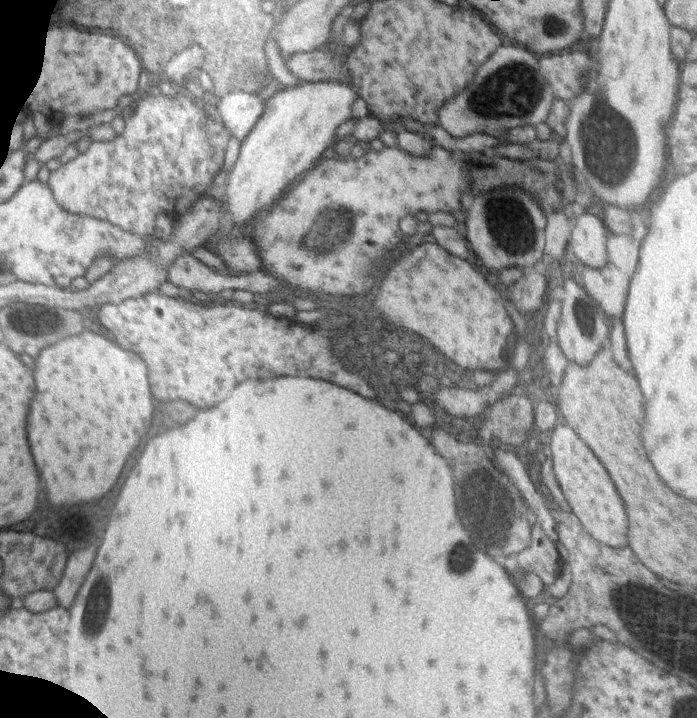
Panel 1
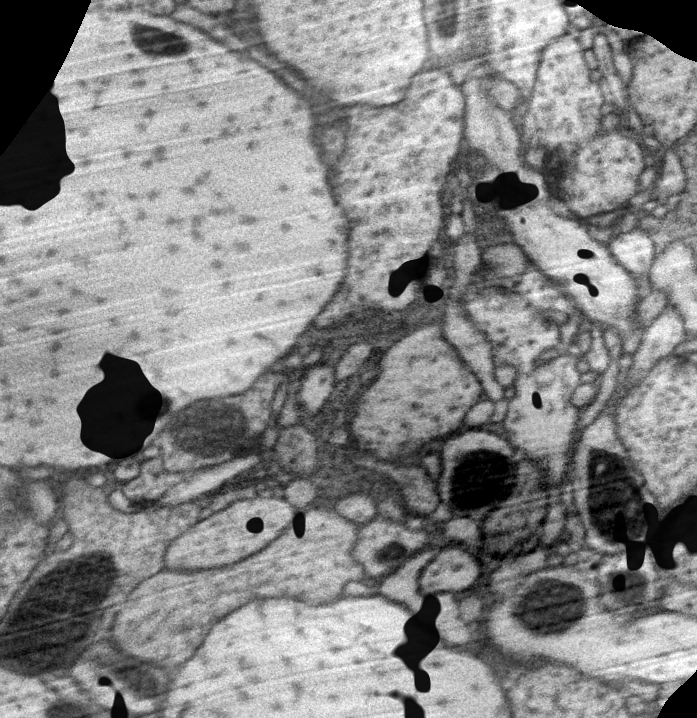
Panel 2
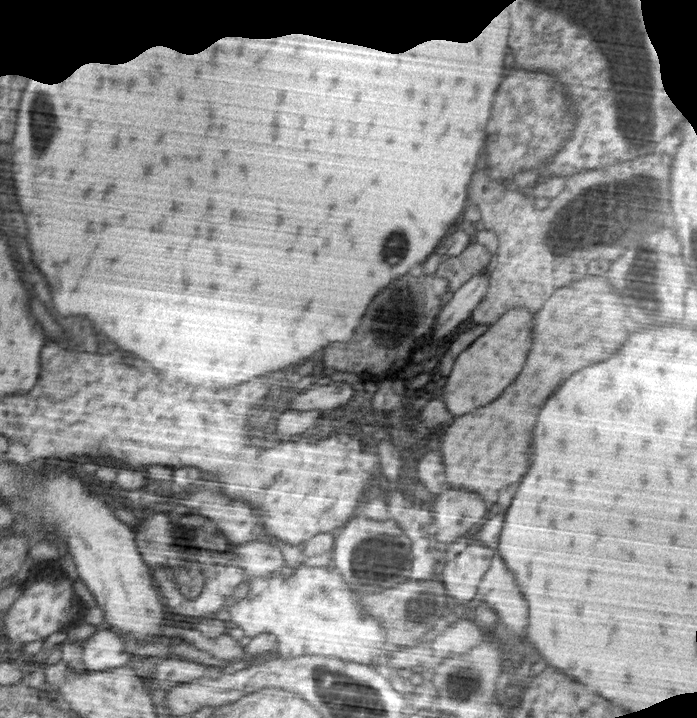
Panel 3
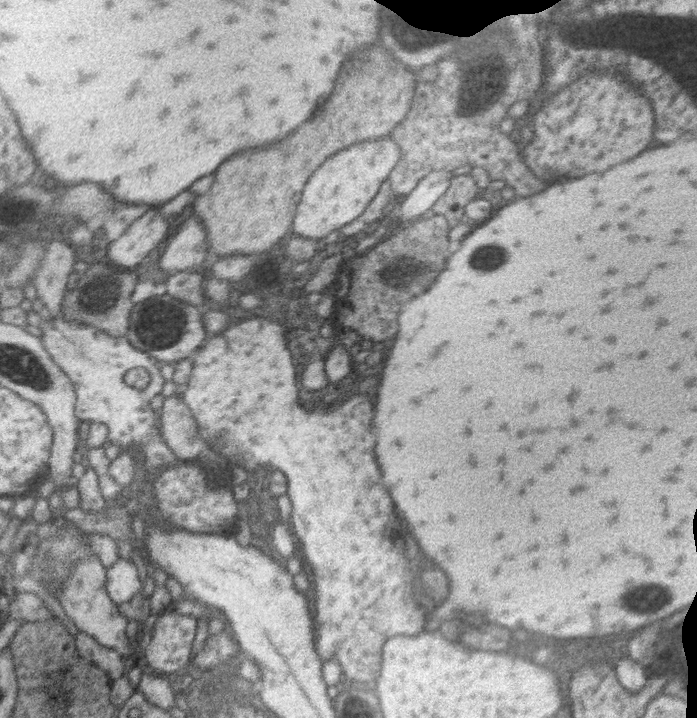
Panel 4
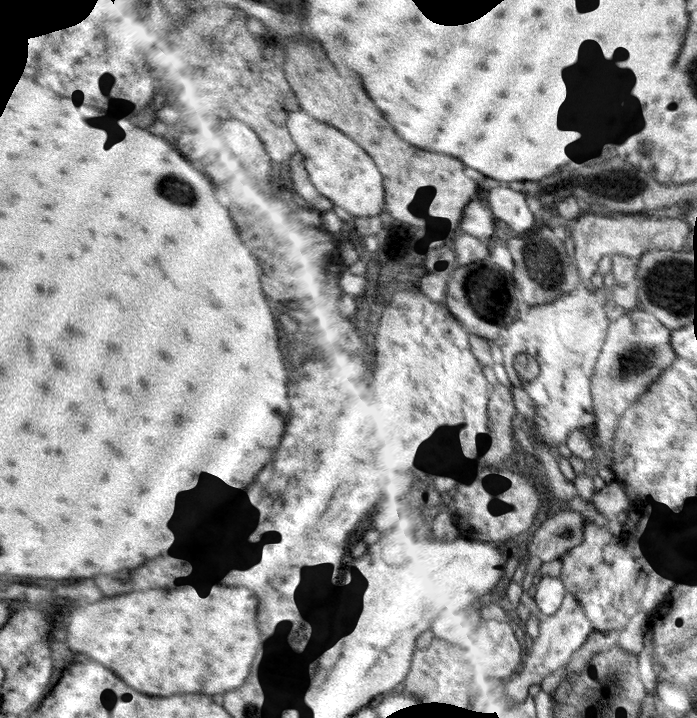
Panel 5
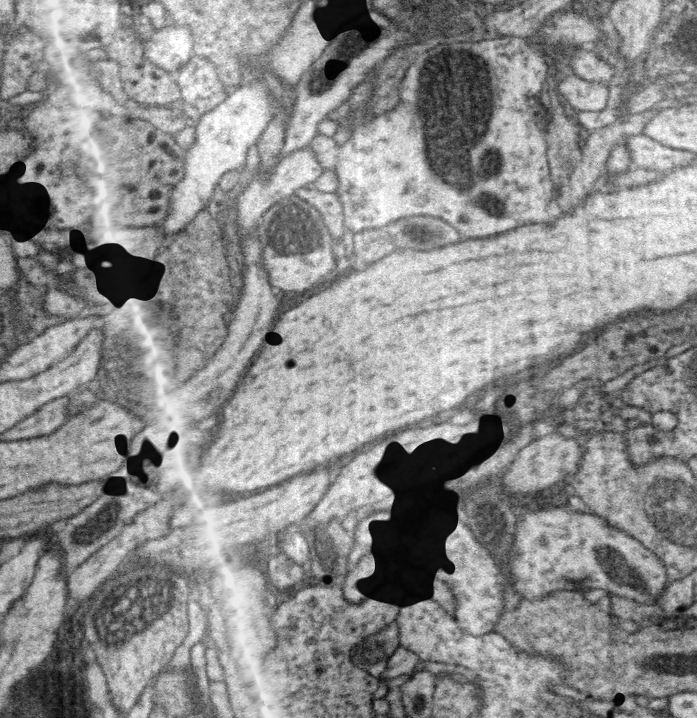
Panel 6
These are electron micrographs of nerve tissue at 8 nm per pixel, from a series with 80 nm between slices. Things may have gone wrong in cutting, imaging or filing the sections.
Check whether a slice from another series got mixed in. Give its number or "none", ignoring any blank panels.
6

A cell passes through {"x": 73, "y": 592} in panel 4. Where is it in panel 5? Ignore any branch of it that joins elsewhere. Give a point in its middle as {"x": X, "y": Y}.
{"x": 558, "y": 638}

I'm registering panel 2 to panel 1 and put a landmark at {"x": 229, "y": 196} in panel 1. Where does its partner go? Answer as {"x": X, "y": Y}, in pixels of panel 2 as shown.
{"x": 554, "y": 226}

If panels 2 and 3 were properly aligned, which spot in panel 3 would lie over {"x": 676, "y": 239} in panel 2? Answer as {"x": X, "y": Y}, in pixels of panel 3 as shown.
{"x": 75, "y": 692}

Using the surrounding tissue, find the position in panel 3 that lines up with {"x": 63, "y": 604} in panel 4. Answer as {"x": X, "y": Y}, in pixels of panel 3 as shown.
{"x": 92, "y": 716}

